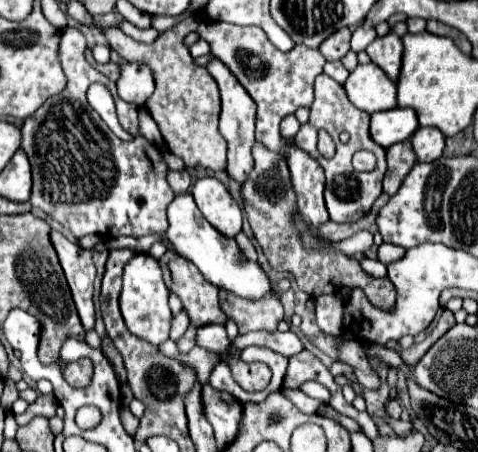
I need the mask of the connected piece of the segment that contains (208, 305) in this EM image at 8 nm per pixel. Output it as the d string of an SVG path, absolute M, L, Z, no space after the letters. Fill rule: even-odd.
M168 249L162 255L160 265L164 267L166 275L170 273L170 281L166 285L184 303L192 327L198 329L210 323L224 325L226 315L220 309L218 289L210 285L188 259L182 259L178 253Z

